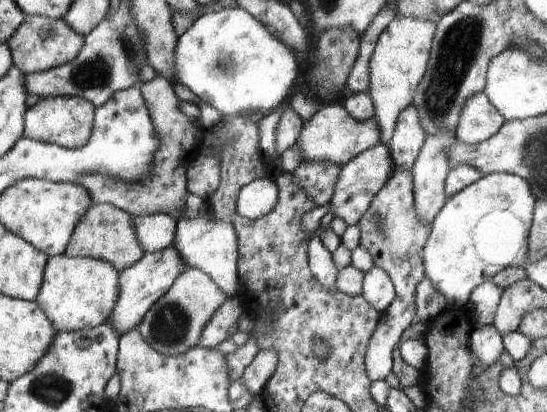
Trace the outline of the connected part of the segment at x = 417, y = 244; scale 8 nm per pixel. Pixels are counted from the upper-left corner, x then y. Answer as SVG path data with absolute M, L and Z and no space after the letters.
M394 167L386 185L376 194L360 222L362 232L360 245L370 252L376 267L382 268L390 276L395 289L395 299L386 312L381 314L382 322L377 325L366 350L366 373L374 381L385 381L393 373L393 358L397 355L397 345L401 337L412 325L416 316L416 287L425 277L422 254L431 224L424 224L414 210L413 180L411 172Z

